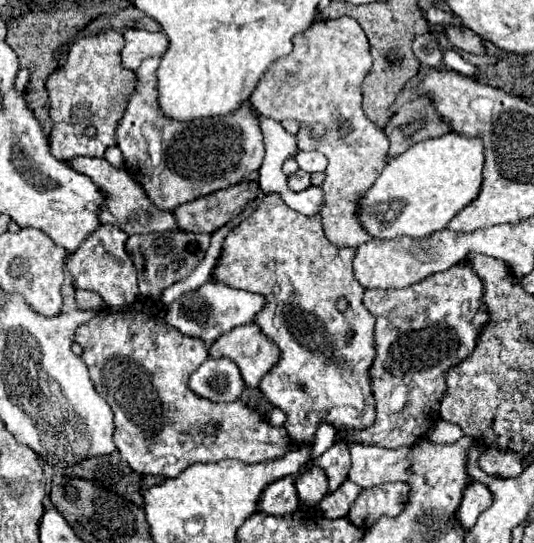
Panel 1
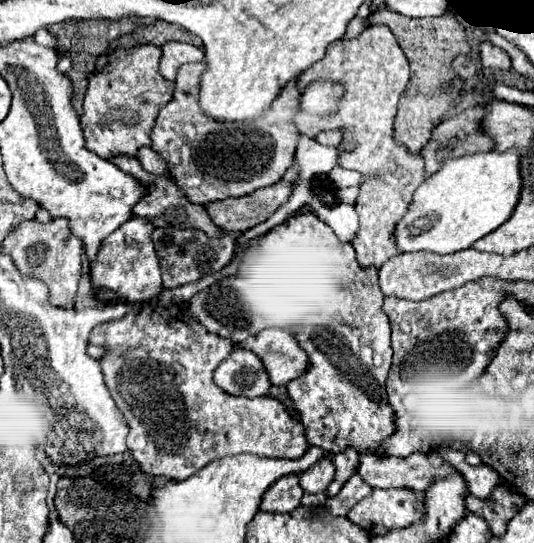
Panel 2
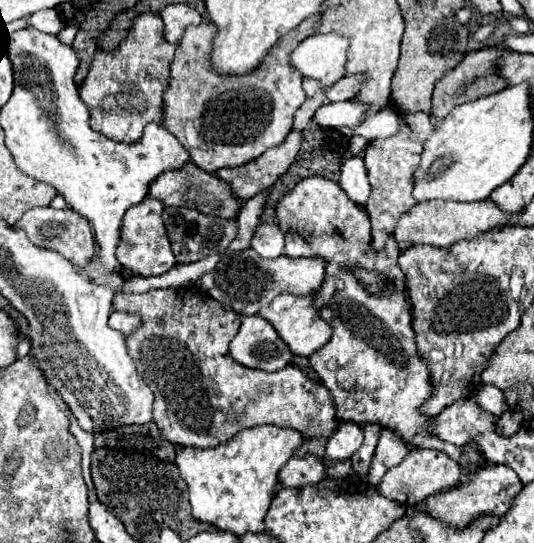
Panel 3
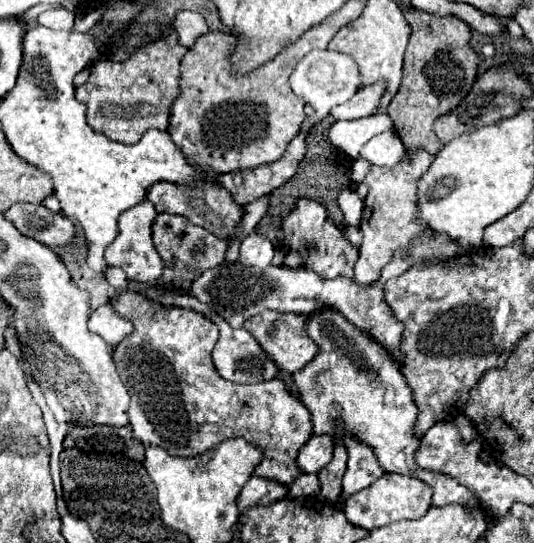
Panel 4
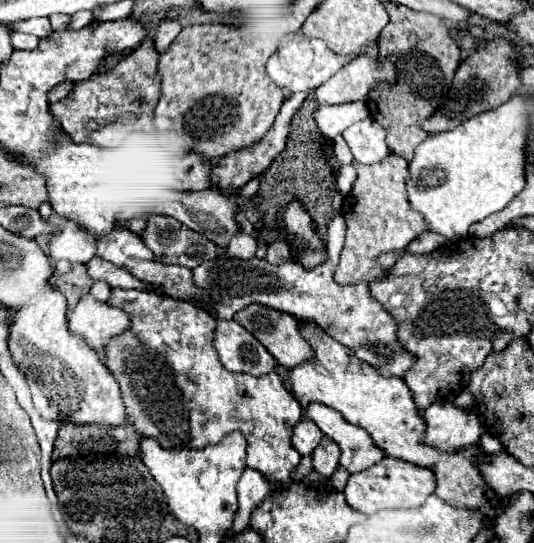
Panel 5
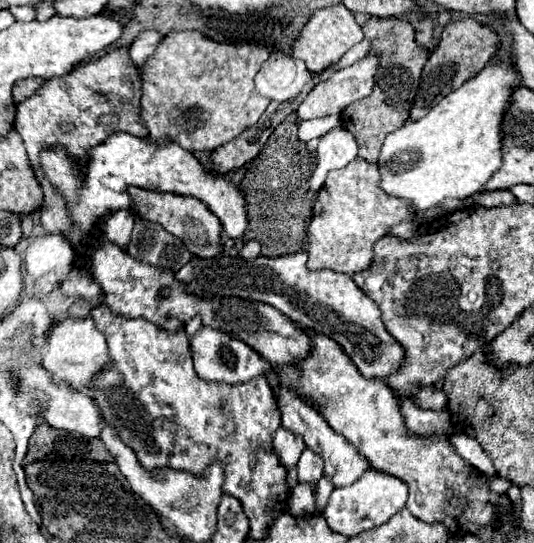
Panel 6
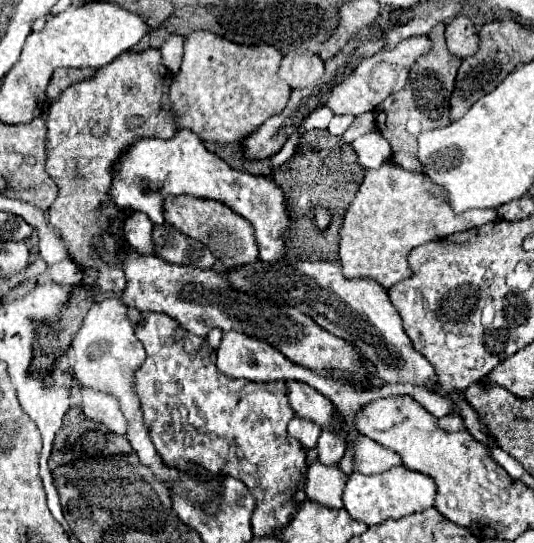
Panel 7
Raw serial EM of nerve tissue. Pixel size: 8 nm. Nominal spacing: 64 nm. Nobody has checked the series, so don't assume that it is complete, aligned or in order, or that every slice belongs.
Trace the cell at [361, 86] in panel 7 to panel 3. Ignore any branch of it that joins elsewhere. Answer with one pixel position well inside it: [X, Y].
[345, 90]

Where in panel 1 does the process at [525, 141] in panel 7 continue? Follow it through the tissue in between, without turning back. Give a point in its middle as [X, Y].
[419, 194]

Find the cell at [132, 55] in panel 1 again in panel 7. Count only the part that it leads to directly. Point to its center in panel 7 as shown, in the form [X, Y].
[173, 49]

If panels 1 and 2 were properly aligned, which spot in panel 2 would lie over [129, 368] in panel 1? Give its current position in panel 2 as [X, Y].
[148, 365]

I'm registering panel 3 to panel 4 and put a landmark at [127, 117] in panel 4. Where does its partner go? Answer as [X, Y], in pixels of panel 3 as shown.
[128, 115]

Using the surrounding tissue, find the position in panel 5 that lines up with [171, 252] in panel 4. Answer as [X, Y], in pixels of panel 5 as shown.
[159, 246]

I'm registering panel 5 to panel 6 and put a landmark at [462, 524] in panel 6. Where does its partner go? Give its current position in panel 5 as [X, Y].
[496, 521]

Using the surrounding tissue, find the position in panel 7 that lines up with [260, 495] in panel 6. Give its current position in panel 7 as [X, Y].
[272, 478]

